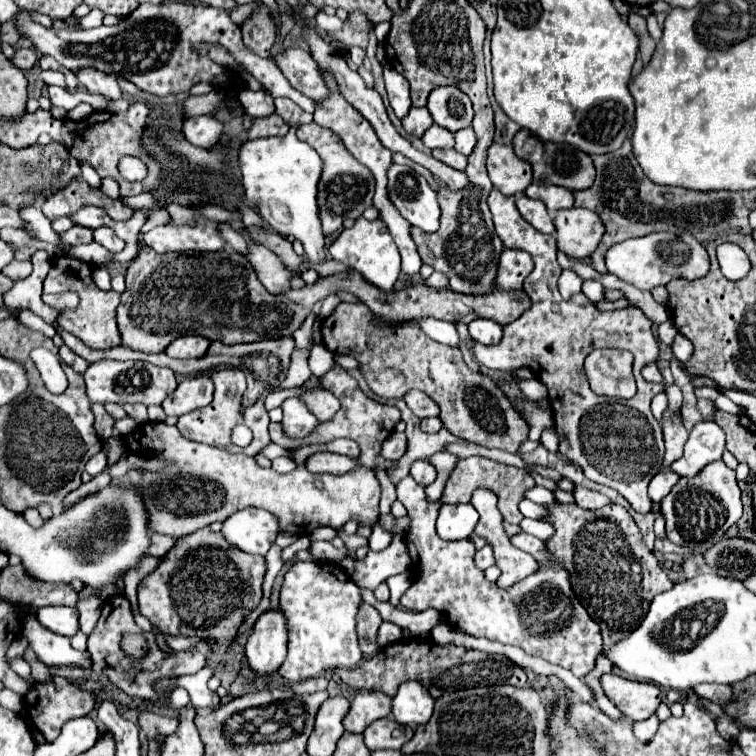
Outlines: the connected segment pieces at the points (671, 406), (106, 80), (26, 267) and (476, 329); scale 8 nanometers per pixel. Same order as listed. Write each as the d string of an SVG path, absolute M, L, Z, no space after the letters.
M666 386L666 398L668 398L668 410L674 414L680 414L680 406L682 406L682 392L678 386Z
M78 70L76 74L78 74L80 84L84 84L90 94L100 94L108 100L120 100L122 98L122 92L120 92L114 76L102 74L100 70Z
M14 260L14 262L10 262L10 266L6 266L2 272L16 282L16 280L20 280L20 278L26 278L26 276L32 272L32 262L30 262L30 260L26 260L26 262Z
M472 320L468 324L470 336L482 344L494 344L502 338L502 326L494 320Z

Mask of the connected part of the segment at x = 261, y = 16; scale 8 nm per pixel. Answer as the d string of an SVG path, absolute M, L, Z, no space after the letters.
M262 6L262 10L258 10L258 14L254 14L254 18L250 18L250 22L242 24L244 44L260 58L270 58L270 48L274 44L274 36L276 36L276 26L274 26L272 14L266 6Z

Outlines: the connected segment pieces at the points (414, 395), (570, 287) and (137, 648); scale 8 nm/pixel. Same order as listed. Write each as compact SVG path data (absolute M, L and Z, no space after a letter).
M410 390L406 396L404 396L406 404L410 406L410 410L418 416L418 418L430 418L430 416L438 416L440 414L440 408L438 404L424 392L420 390Z
M564 270L560 276L560 282L558 282L558 288L560 288L560 294L564 296L564 300L578 294L582 290L582 282L584 280L574 270Z
M130 634L126 640L122 640L122 648L134 656L134 658L140 658L146 654L146 640L144 636L138 636L138 634Z

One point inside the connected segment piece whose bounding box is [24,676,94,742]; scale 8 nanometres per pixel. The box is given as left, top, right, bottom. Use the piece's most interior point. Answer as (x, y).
(49, 705)

